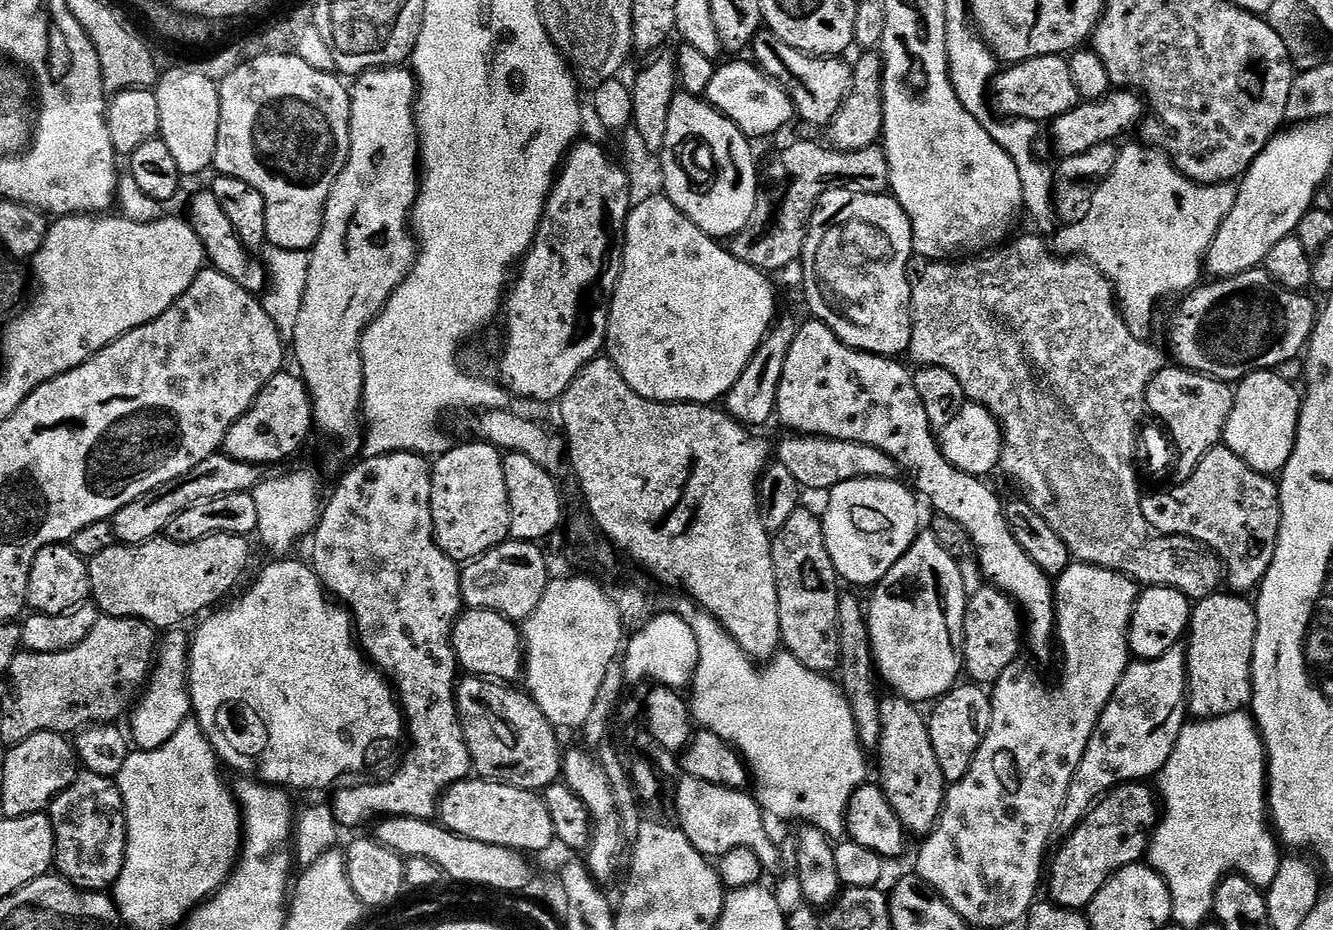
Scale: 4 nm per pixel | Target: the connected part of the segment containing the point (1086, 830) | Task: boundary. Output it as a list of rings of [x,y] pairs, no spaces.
[[[1133,782],[1112,789],[1088,809],[1088,813],[1074,831],[1067,833],[1065,840],[1068,841],[1057,850],[1056,857],[1054,852],[1046,872],[1047,899],[1051,903],[1062,908],[1087,909],[1094,894],[1098,894],[1098,890],[1106,886],[1106,882],[1113,874],[1131,864],[1139,864],[1147,857],[1150,833],[1158,823],[1158,796],[1153,789],[1151,792],[1148,786],[1144,782]]]

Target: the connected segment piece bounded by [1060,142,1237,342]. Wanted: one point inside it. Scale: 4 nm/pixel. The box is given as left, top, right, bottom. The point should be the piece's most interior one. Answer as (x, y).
(1148, 231)

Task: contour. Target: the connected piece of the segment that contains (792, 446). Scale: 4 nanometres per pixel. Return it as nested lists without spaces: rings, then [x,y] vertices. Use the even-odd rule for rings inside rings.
[[[785,435],[780,445],[775,445],[775,459],[799,482],[801,489],[827,494],[842,486],[842,482],[855,480],[895,480],[898,465],[886,454],[870,446],[845,440],[828,440],[824,436]]]

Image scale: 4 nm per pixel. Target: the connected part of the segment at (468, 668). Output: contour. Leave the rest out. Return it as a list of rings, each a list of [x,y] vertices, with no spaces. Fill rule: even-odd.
[[[481,608],[461,611],[452,628],[452,649],[457,665],[469,676],[483,676],[485,680],[497,682],[516,682],[524,671],[521,633],[513,621],[497,612]]]

